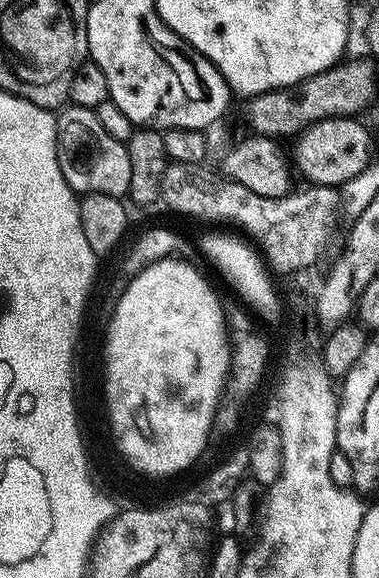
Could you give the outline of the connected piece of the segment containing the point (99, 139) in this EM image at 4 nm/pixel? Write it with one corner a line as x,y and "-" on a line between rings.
69,103
56,114
56,119
59,167
73,192
78,195
102,193
124,198
131,183
131,159
126,142
109,135
92,109

